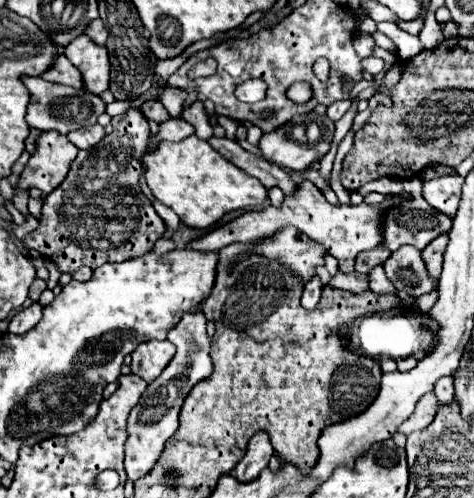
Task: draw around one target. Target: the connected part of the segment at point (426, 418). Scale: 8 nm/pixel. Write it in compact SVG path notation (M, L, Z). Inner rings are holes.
M433 392L421 396L421 400L417 402L415 406L415 412L411 414L411 418L407 418L401 426L399 426L399 432L401 434L411 434L411 432L417 432L417 430L423 430L427 428L431 422L433 422L433 416L437 414L437 408L439 408L439 402L435 398Z

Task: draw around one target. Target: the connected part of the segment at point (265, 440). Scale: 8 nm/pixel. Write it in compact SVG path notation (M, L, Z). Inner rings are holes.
M265 430L257 432L245 450L245 456L241 458L241 462L235 466L235 478L249 482L253 478L257 478L261 474L261 470L269 464L269 458L273 454L273 446L269 442L269 434Z

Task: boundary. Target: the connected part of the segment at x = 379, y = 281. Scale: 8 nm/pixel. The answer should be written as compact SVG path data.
M383 264L375 266L371 272L369 272L369 288L373 292L395 292L395 286L389 282L389 278L385 276L383 272Z

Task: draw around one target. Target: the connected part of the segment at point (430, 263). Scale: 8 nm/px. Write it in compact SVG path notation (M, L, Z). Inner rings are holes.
M445 232L445 236L439 236L437 240L429 242L425 248L423 248L423 260L427 264L427 270L431 276L439 276L441 274L441 260L443 260L443 254L445 254L445 248L447 248L447 242L449 242L449 236Z

